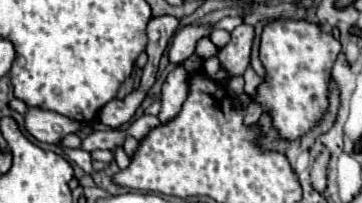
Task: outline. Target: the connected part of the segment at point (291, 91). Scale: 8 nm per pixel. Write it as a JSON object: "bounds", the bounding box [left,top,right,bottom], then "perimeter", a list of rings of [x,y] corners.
{"bounds":[253,18,341,142],"perimeter":[[[275,18],[263,26],[259,58],[267,72],[267,78],[257,86],[253,102],[257,102],[271,116],[273,128],[277,130],[277,136],[281,140],[293,142],[303,138],[325,116],[329,108],[329,74],[339,52],[341,52],[339,40],[335,40],[333,34],[327,32],[321,24],[313,24],[313,22],[297,20],[297,18]]]}

